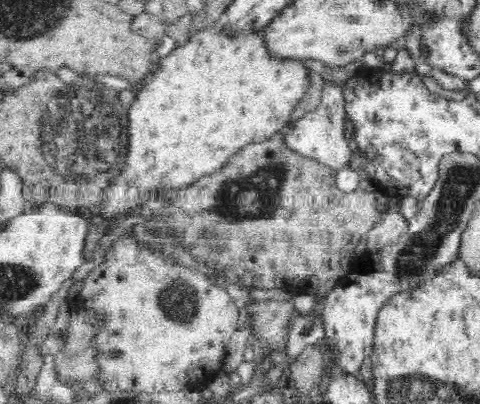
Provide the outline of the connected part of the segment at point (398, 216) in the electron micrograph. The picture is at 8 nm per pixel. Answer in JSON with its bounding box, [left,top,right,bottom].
[367,209,409,251]

